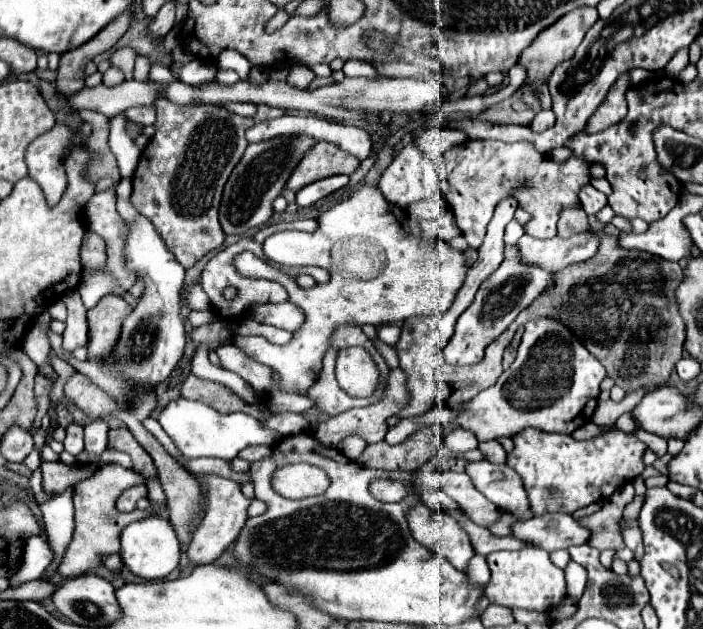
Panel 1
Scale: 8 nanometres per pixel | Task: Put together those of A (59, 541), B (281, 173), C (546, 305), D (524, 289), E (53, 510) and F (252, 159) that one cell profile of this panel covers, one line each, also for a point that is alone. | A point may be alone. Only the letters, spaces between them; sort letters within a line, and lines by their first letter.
A E
B F
C
D

